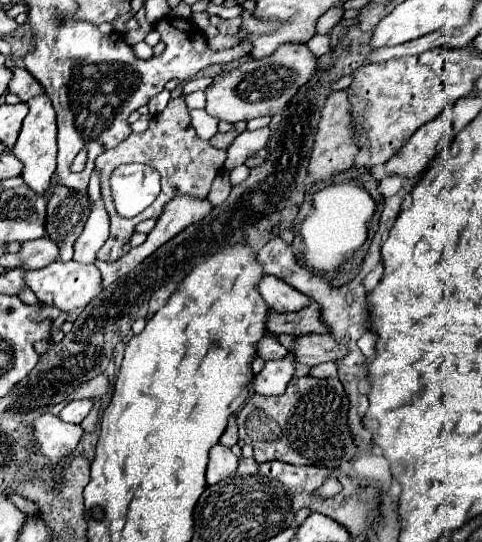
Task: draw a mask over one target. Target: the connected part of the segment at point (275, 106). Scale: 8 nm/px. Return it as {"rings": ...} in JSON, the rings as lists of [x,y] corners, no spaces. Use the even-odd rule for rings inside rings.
{"rings":[[[287,43],[277,47],[277,51],[265,59],[251,59],[239,65],[233,71],[221,73],[213,79],[213,83],[205,89],[207,105],[205,111],[219,121],[237,123],[251,121],[263,115],[277,115],[285,109],[289,99],[313,77],[317,69],[317,57],[307,49],[307,45]]]}

